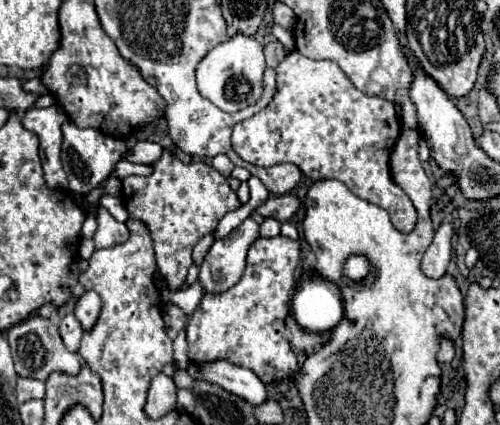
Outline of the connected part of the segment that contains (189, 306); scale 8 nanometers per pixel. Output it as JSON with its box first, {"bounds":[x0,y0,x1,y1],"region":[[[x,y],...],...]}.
{"bounds":[160,282,202,316],"region":[[[196,282],[188,290],[182,290],[182,292],[166,292],[166,294],[164,294],[164,288],[160,288],[160,296],[162,296],[162,302],[172,302],[172,304],[180,306],[186,316],[190,316],[200,306],[202,286]]]}

